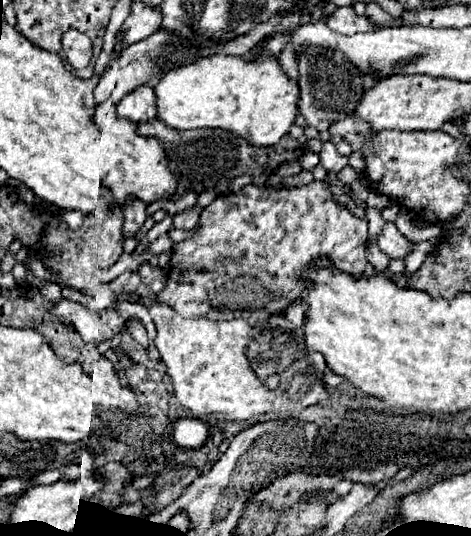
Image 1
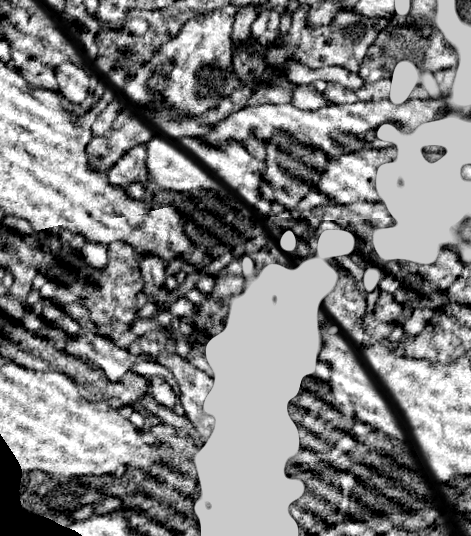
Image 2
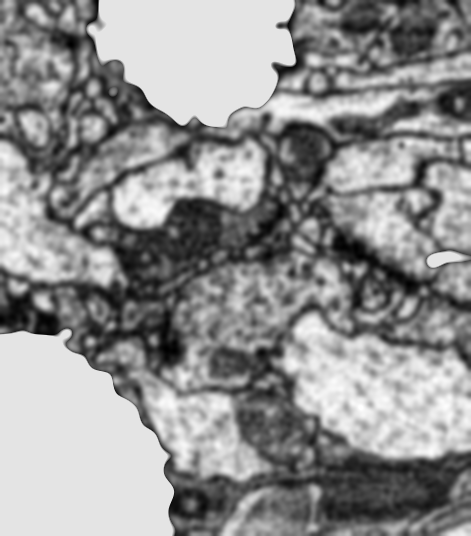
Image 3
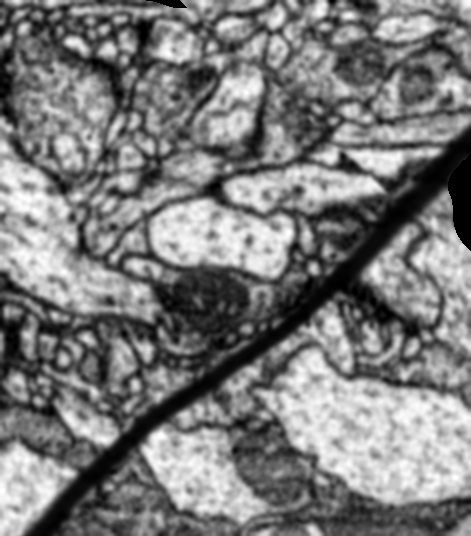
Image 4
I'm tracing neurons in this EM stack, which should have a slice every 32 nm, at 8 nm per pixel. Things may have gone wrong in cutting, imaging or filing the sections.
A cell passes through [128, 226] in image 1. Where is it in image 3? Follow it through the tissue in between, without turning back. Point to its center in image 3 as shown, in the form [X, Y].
[101, 313]

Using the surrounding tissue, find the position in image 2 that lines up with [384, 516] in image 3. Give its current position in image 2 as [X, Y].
[419, 502]

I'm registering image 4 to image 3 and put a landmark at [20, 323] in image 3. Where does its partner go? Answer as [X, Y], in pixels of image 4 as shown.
[64, 361]

